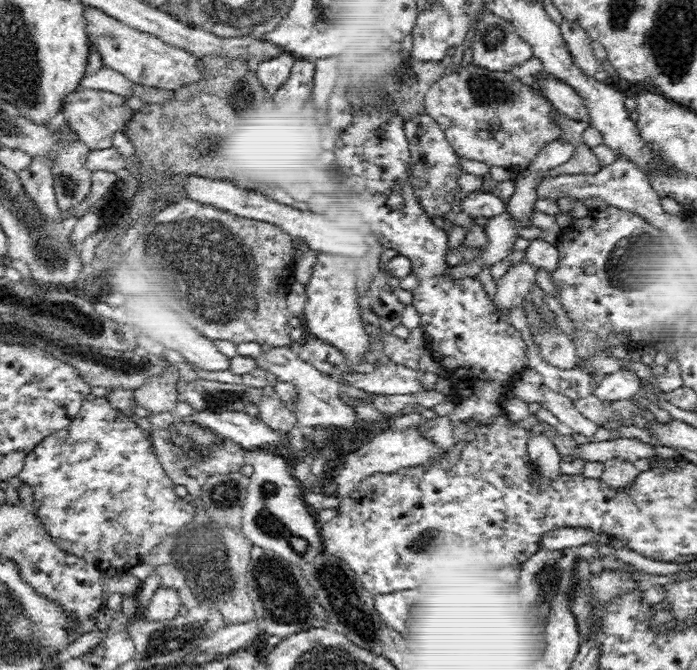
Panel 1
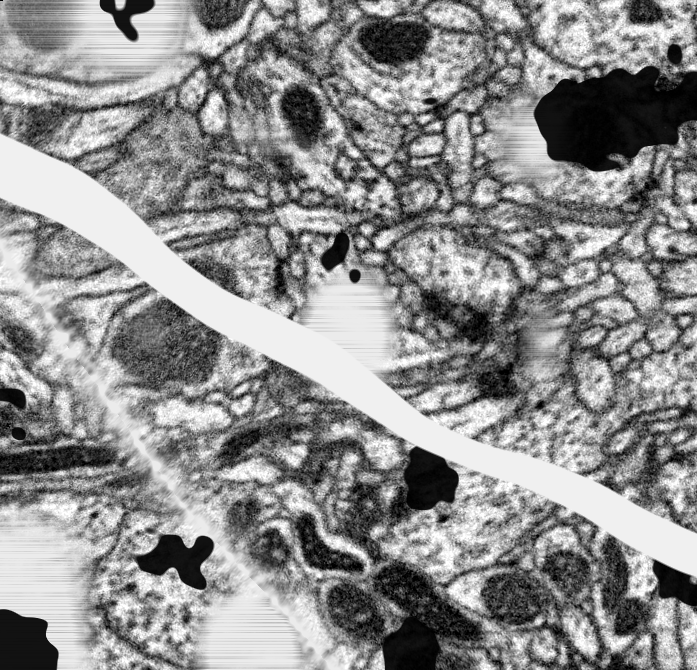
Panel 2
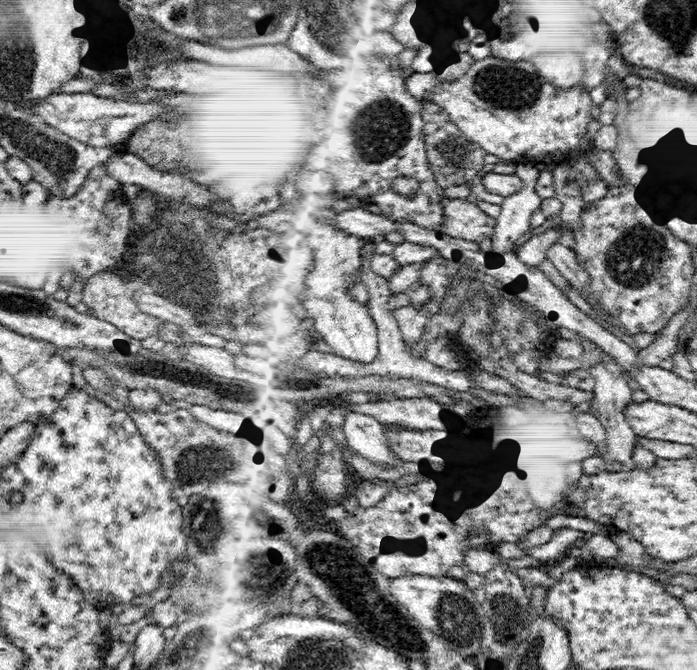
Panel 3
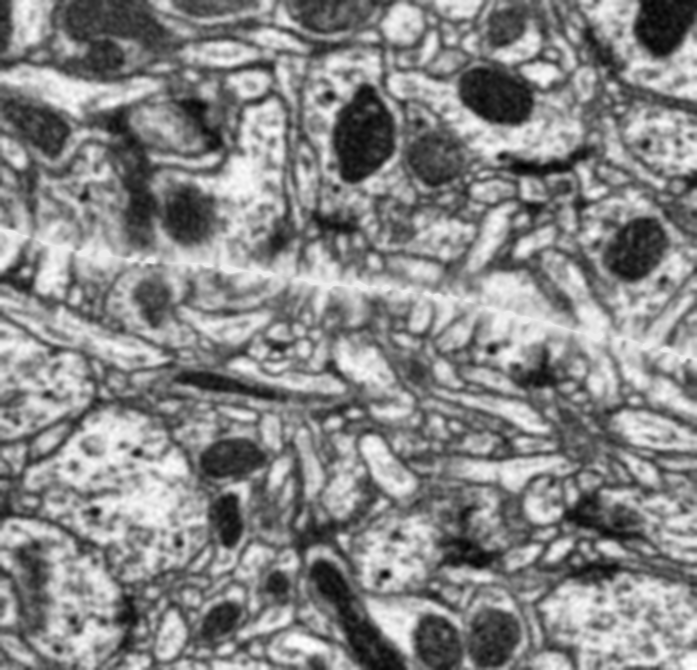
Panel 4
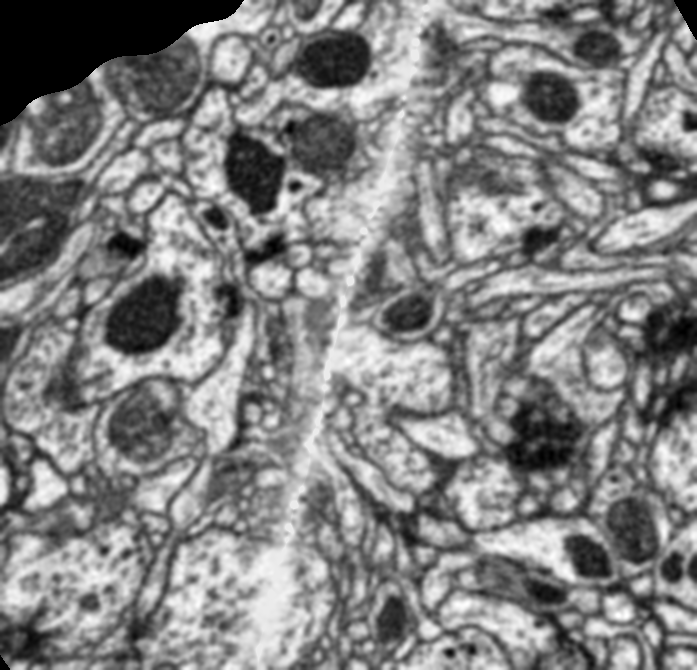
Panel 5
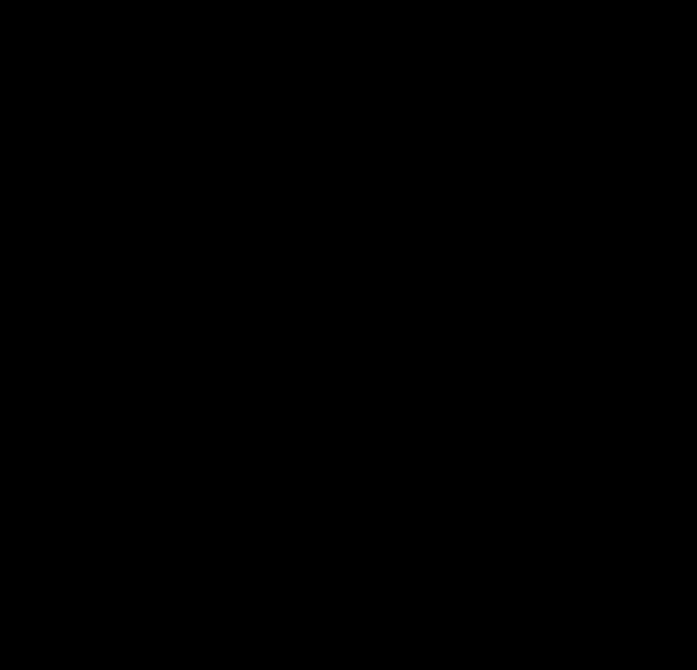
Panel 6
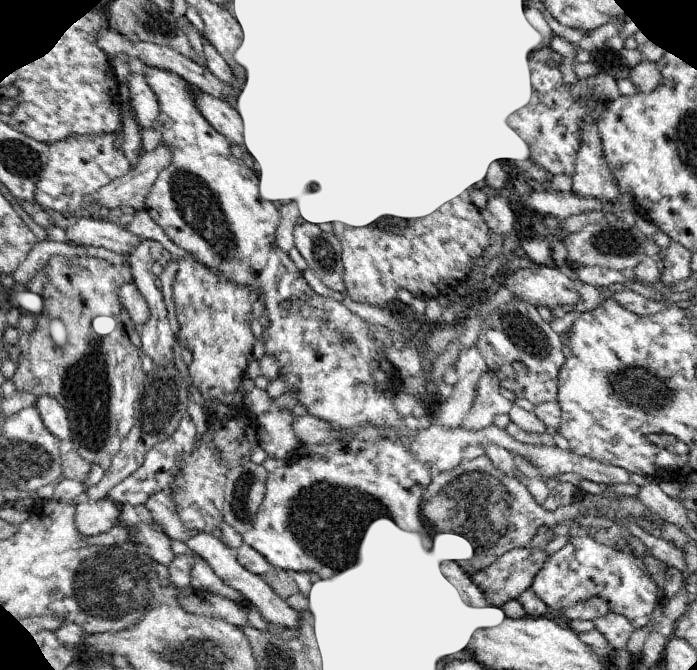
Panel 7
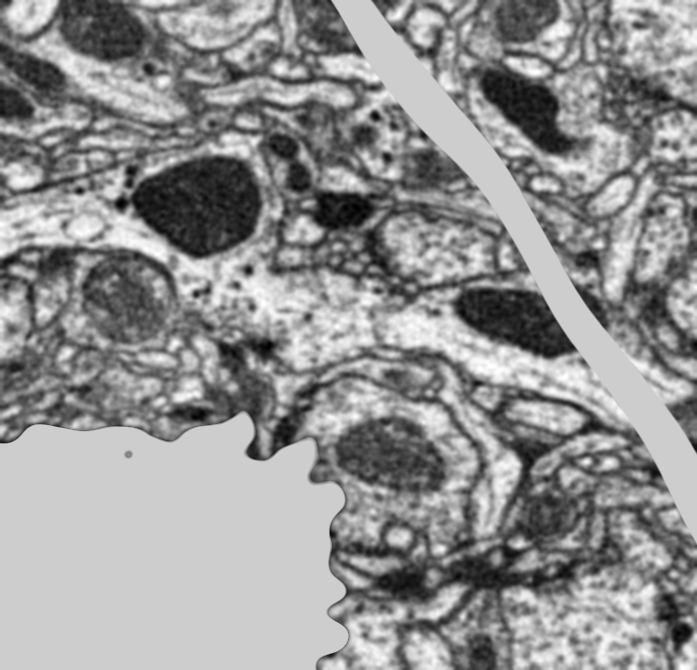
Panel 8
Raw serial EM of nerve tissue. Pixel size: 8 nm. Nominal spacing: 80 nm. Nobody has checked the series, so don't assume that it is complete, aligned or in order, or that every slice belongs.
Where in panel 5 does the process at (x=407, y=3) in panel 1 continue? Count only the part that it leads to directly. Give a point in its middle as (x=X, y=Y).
(x=231, y=57)

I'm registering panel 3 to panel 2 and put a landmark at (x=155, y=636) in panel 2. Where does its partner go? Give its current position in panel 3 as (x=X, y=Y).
(x=68, y=554)

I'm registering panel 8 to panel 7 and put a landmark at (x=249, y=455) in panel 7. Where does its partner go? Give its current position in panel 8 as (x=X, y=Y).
(x=313, y=203)

